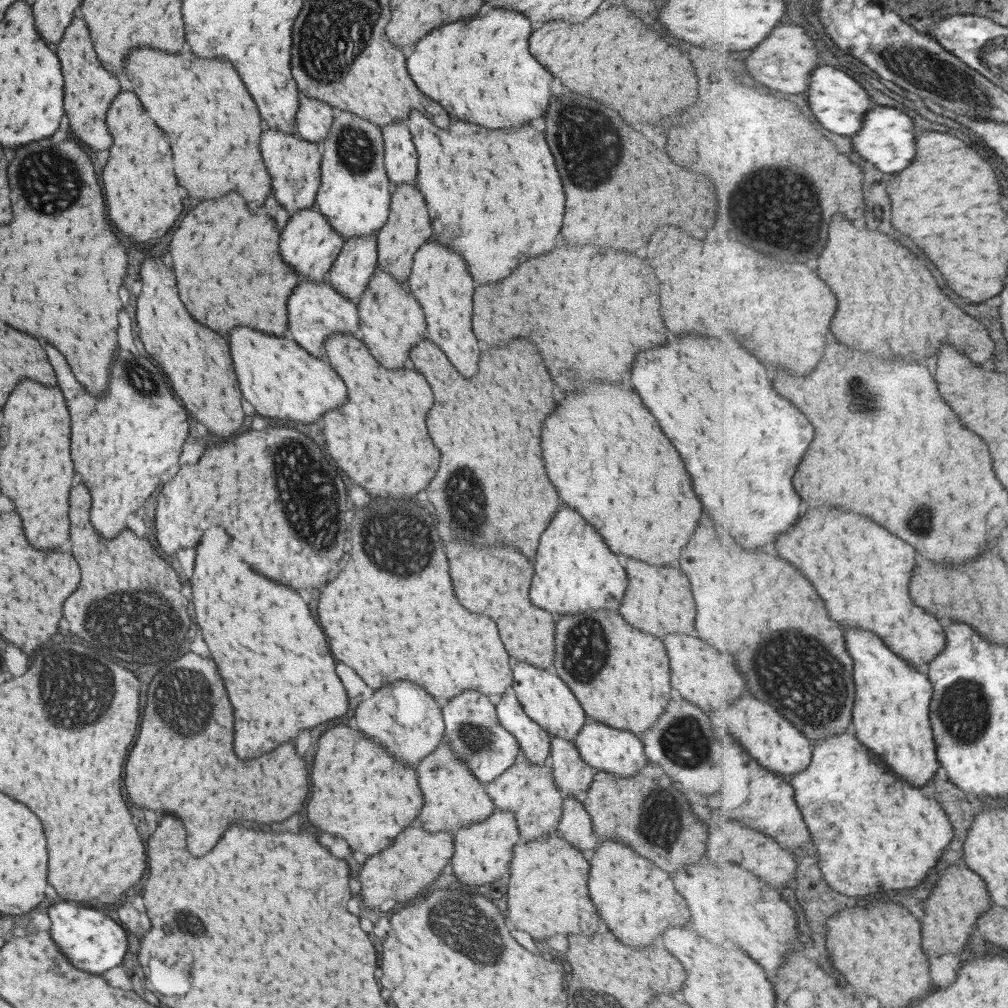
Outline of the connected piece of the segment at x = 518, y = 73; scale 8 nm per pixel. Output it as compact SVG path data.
M494 8L490 10L486 16L476 16L476 18L470 18L470 20L464 20L464 22L452 22L448 26L442 26L434 32L430 32L426 38L422 38L416 48L414 48L414 54L408 56L408 72L410 78L415 82L420 92L426 94L428 98L436 100L438 104L442 104L452 118L460 118L462 122L472 122L472 124L480 124L480 126L486 126L486 128L492 128L492 130L498 130L498 128L508 128L508 126L524 126L528 124L532 118L540 118L542 114L546 114L548 110L548 102L552 98L552 90L550 90L550 84L552 84L552 74L548 70L544 70L542 64L536 62L536 58L532 58L530 50L528 50L528 38L532 34L532 28L530 28L530 20L526 16L522 16L520 12L508 12L508 10L502 10L502 8Z

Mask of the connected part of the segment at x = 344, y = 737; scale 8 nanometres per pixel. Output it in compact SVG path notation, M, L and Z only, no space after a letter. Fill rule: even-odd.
M334 726L318 740L312 764L312 798L308 820L322 832L344 838L352 850L372 856L412 824L422 808L422 792L416 772L396 764L382 746L370 742L348 726Z

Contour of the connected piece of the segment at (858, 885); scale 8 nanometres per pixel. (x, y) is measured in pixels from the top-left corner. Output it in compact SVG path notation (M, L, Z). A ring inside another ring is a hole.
M842 734L840 738L824 738L816 744L814 764L792 777L796 798L805 813L814 835L815 849L821 857L826 880L848 896L884 896L894 890L918 888L936 868L955 841L956 831L943 803L930 798L924 790L914 788L896 776L882 756L870 752L856 734Z

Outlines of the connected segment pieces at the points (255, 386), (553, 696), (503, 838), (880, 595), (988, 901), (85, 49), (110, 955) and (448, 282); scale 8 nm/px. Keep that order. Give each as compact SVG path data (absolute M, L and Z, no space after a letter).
M234 328L230 334L230 346L240 390L262 416L312 426L322 414L340 408L340 402L348 400L346 386L328 366L328 360L310 356L296 342L266 336L250 328Z
M512 661L512 670L512 689L528 718L540 725L551 736L559 736L564 740L574 742L582 727L587 723L588 716L567 683L556 672L536 668L527 662Z
M496 809L488 818L474 824L467 824L457 830L454 837L455 851L450 860L450 866L457 880L463 884L478 886L502 878L508 872L513 849L519 841L519 829L513 812Z
M814 508L800 520L800 526L792 528L780 538L778 546L782 558L796 562L796 566L800 566L800 570L804 570L804 574L816 582L820 594L828 598L828 610L832 610L832 618L836 618L844 628L860 626L866 630L876 630L876 634L880 634L896 654L903 655L920 670L926 670L924 664L930 666L947 649L948 636L938 616L928 614L924 607L920 608L910 594L918 550L906 540L888 532L884 526L876 524L872 518L844 512L840 508Z
M965 861L949 868L945 874L928 902L928 918L921 921L924 922L924 952L933 957L948 952L962 954L974 934L974 928L978 928L979 920L995 906L986 879Z
M74 18L72 26L64 32L64 40L58 46L58 58L62 62L62 74L64 74L64 110L70 118L70 130L90 146L92 150L108 150L112 146L112 136L108 134L108 128L104 124L106 112L110 102L120 92L118 78L114 78L110 72L102 68L102 64L96 58L96 52L92 48L92 40L88 34L88 26L84 20Z
M64 902L64 904L50 906L48 914L52 920L51 939L78 970L92 972L92 974L104 974L124 960L126 950L128 950L124 928L116 924L114 920L110 920L112 917L109 915L106 916L97 909L94 910L94 904L92 904L92 910L88 910L88 908L76 908Z
M428 242L415 252L412 274L407 284L410 284L411 293L424 310L428 336L432 338L432 342L436 342L440 350L444 350L452 366L456 366L464 378L472 378L478 372L480 342L472 334L470 318L472 318L474 280L464 260L452 250L446 250L444 246L440 246L438 242Z

